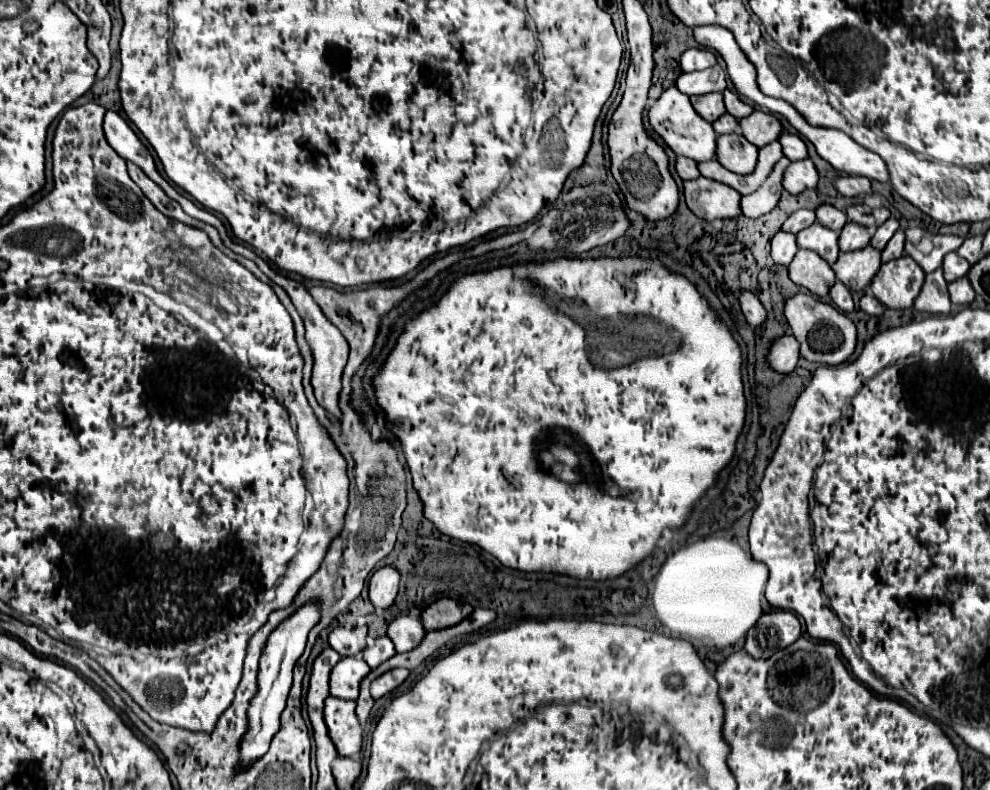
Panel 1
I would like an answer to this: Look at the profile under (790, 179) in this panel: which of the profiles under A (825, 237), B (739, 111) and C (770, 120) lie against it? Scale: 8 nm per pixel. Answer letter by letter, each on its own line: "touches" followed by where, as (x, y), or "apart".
A: apart
B: apart
C: apart

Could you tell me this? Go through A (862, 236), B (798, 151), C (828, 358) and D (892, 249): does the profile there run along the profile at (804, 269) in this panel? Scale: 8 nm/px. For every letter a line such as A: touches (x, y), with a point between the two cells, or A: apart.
A: apart
B: apart
C: touches (812, 294)
D: apart

